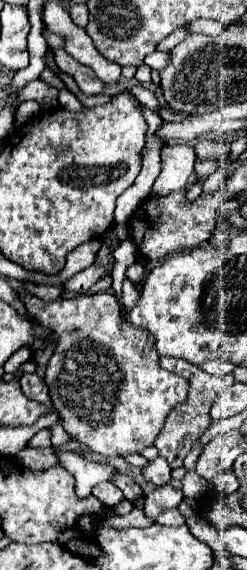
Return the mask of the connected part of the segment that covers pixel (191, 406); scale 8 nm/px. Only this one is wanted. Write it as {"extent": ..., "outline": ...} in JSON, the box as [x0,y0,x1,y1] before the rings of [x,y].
{"extent":[155,356,223,470],"outline":[[[161,356],[159,358],[159,364],[161,368],[165,370],[171,370],[183,378],[189,380],[189,394],[187,394],[187,402],[185,404],[177,404],[165,418],[165,424],[159,432],[159,436],[155,438],[155,448],[159,452],[161,458],[165,458],[171,466],[171,470],[175,468],[181,468],[183,466],[183,460],[187,456],[187,452],[191,450],[193,442],[197,438],[203,436],[203,432],[209,428],[211,424],[211,418],[207,416],[207,412],[211,410],[211,404],[215,400],[215,396],[219,396],[219,392],[223,392],[223,378],[217,378],[217,376],[209,376],[205,374],[203,370],[199,370],[195,364],[187,364],[185,360],[175,360],[175,358],[167,358],[167,356]]]}

